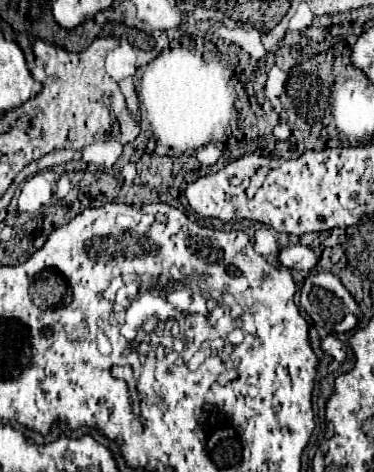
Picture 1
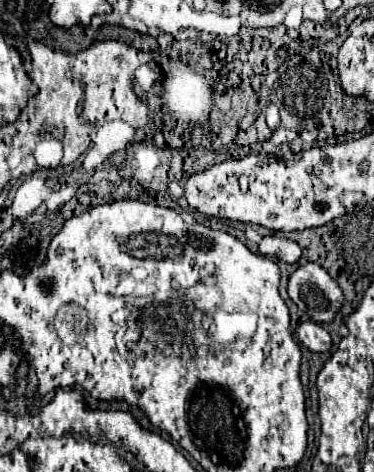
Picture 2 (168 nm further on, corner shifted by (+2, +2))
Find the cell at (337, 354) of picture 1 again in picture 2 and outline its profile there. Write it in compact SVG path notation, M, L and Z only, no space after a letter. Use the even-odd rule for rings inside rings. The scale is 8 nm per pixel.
M313 321L299 323L297 337L313 353L323 353L323 351L331 349L331 337L319 323L313 323Z

